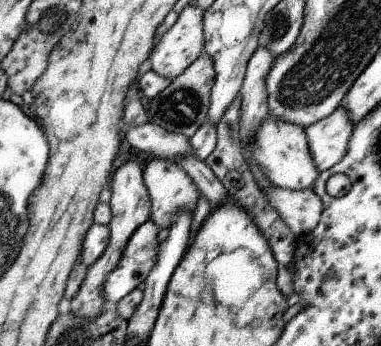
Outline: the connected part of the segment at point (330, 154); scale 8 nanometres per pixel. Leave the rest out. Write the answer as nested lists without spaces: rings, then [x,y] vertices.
[[[341,104],[329,117],[305,129],[308,149],[318,171],[327,171],[344,159],[354,127]]]

